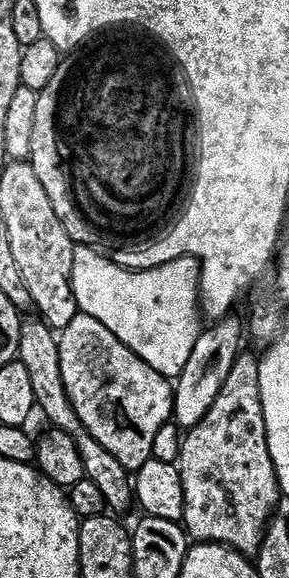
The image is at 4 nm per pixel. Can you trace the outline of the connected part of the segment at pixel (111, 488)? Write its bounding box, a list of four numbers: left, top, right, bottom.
[18,316,134,515]

